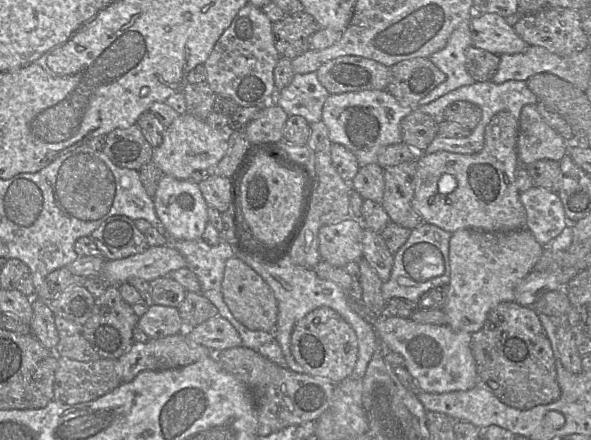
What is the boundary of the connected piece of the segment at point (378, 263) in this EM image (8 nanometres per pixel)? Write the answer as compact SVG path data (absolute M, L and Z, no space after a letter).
M368 228L364 230L362 238L363 258L385 282L389 279L394 262L394 254L387 247L381 233Z

